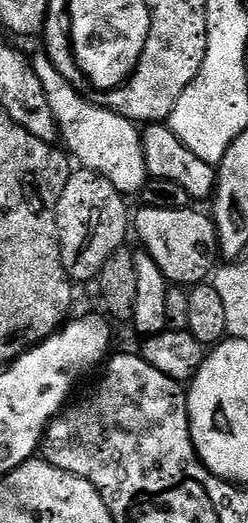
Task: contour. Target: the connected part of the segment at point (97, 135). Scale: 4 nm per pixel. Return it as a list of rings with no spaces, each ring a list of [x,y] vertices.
[[[47,55],[34,56],[31,64],[45,89],[49,109],[53,109],[62,146],[80,168],[96,171],[125,197],[138,196],[149,181],[140,128],[130,119],[113,113],[98,102],[86,103],[75,92],[76,84],[64,77],[58,69],[56,60],[52,56],[51,59]]]

